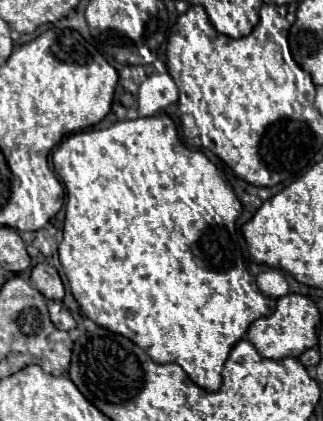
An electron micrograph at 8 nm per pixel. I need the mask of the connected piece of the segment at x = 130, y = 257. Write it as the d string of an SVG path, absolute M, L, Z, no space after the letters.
M165 113L135 119L135 121L119 121L107 129L73 133L53 149L53 167L57 175L63 179L67 190L65 227L63 227L63 239L59 243L59 259L61 259L65 277L69 279L71 293L75 301L81 305L83 315L95 321L99 327L107 327L109 331L115 331L117 335L131 339L155 363L181 365L183 371L189 375L189 379L201 389L219 391L223 383L221 371L233 345L245 337L249 325L255 319L267 317L275 311L275 299L269 299L259 291L259 287L255 285L255 279L249 275L245 267L241 247L235 241L237 237L235 221L241 213L241 203L235 197L232 187L226 182L221 171L201 151L190 149L181 143L181 139L177 137L177 125Z

